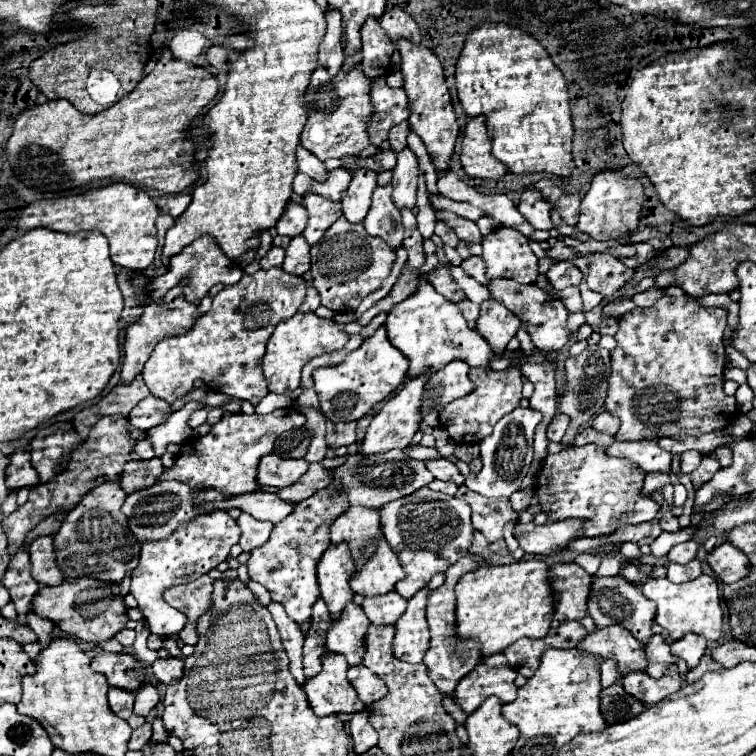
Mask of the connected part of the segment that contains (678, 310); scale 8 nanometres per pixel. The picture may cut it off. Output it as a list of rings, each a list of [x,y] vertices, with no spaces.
[[[670,286],[664,296],[650,308],[634,308],[632,312],[626,312],[624,316],[618,318],[620,322],[620,330],[616,332],[616,342],[618,346],[610,352],[611,354],[611,371],[610,380],[608,380],[608,396],[606,396],[606,410],[614,416],[620,418],[620,430],[616,434],[616,440],[660,440],[664,436],[674,438],[674,440],[686,440],[688,436],[702,436],[706,432],[714,432],[714,430],[722,430],[726,428],[736,416],[738,416],[738,406],[736,406],[736,398],[734,396],[726,396],[724,394],[724,328],[726,328],[726,316],[728,312],[724,308],[706,308],[700,306],[696,298],[690,298],[682,288]]]

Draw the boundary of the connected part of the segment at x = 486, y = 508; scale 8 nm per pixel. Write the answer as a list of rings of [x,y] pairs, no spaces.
[[[460,486],[456,492],[456,498],[464,498],[472,506],[472,526],[474,530],[482,532],[490,544],[492,552],[508,554],[502,530],[508,520],[516,520],[518,514],[512,510],[510,502],[506,498],[486,498],[480,496],[466,486]]]

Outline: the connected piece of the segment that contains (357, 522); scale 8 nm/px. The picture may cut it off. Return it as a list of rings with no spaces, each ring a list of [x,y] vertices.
[[[350,508],[330,528],[332,544],[348,542],[356,568],[362,568],[376,552],[372,540],[380,540],[380,536],[380,514],[374,508]]]

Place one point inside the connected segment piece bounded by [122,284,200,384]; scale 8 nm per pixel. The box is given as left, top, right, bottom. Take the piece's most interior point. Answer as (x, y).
(176, 315)

